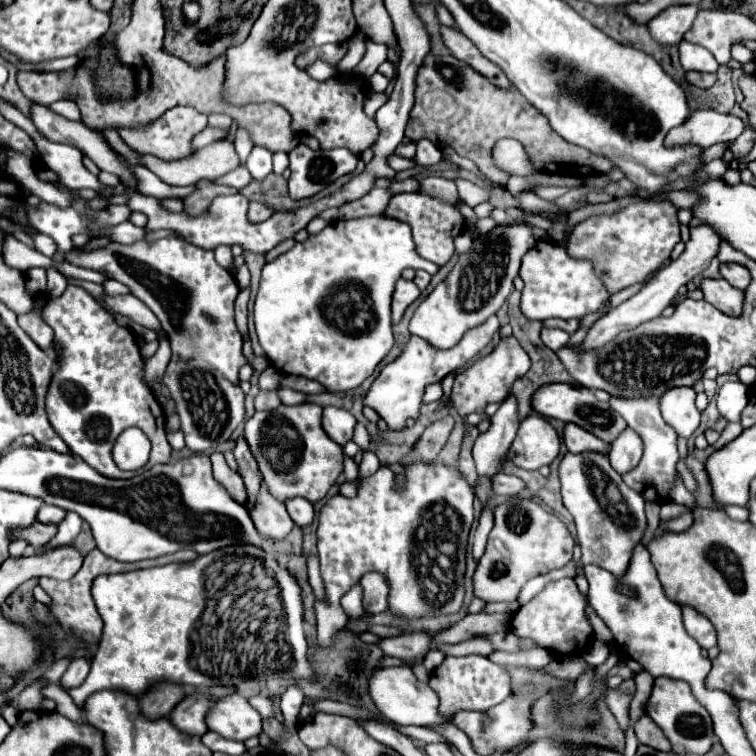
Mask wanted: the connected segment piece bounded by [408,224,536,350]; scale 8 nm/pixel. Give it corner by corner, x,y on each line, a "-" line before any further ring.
526,224
496,226
492,232
478,236
472,248
458,258
458,264
448,278
434,288
434,292
416,308
408,330
422,336
434,348
452,348
474,326
482,324
488,316
496,314
506,302
512,280
518,276
522,256
536,244

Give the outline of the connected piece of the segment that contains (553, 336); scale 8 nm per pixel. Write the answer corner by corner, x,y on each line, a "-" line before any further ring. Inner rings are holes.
542,328
542,342
544,342
550,350
556,350
556,348
566,346
568,340
570,340
570,334
564,332
564,330
556,330
556,328

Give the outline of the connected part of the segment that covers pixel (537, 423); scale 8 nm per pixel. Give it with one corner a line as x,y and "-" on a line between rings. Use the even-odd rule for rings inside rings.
528,416
520,422
508,460
526,470
548,466
560,454
560,436
542,416

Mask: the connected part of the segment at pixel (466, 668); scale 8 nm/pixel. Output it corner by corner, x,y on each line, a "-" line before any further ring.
446,656
442,666
430,672
428,686
440,698
440,712
442,714
456,714
460,710
488,710
500,702
504,702
512,692
512,678
504,666
490,662
486,656

